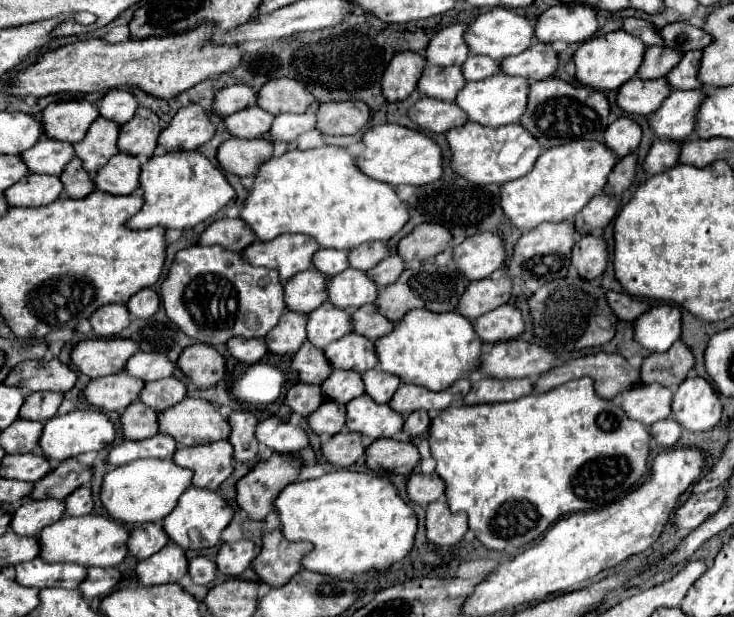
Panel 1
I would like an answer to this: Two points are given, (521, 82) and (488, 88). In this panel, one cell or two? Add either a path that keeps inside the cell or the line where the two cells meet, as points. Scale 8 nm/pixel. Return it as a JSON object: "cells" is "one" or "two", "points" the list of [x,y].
{"cells":"one","points":[[507,89],[493,91]]}

